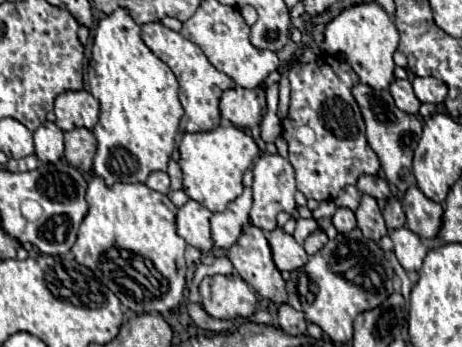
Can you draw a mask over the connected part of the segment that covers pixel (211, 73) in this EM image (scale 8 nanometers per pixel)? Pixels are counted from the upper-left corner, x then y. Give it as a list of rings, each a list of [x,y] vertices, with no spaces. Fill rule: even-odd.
[[[148,23],[142,25],[142,41],[150,47],[150,51],[160,57],[176,75],[178,83],[180,83],[180,103],[184,107],[184,117],[180,121],[180,131],[182,133],[206,133],[212,131],[220,125],[220,97],[224,91],[234,89],[236,83],[222,71],[218,71],[208,57],[204,55],[204,51],[184,39],[180,33],[168,29],[162,23]]]

